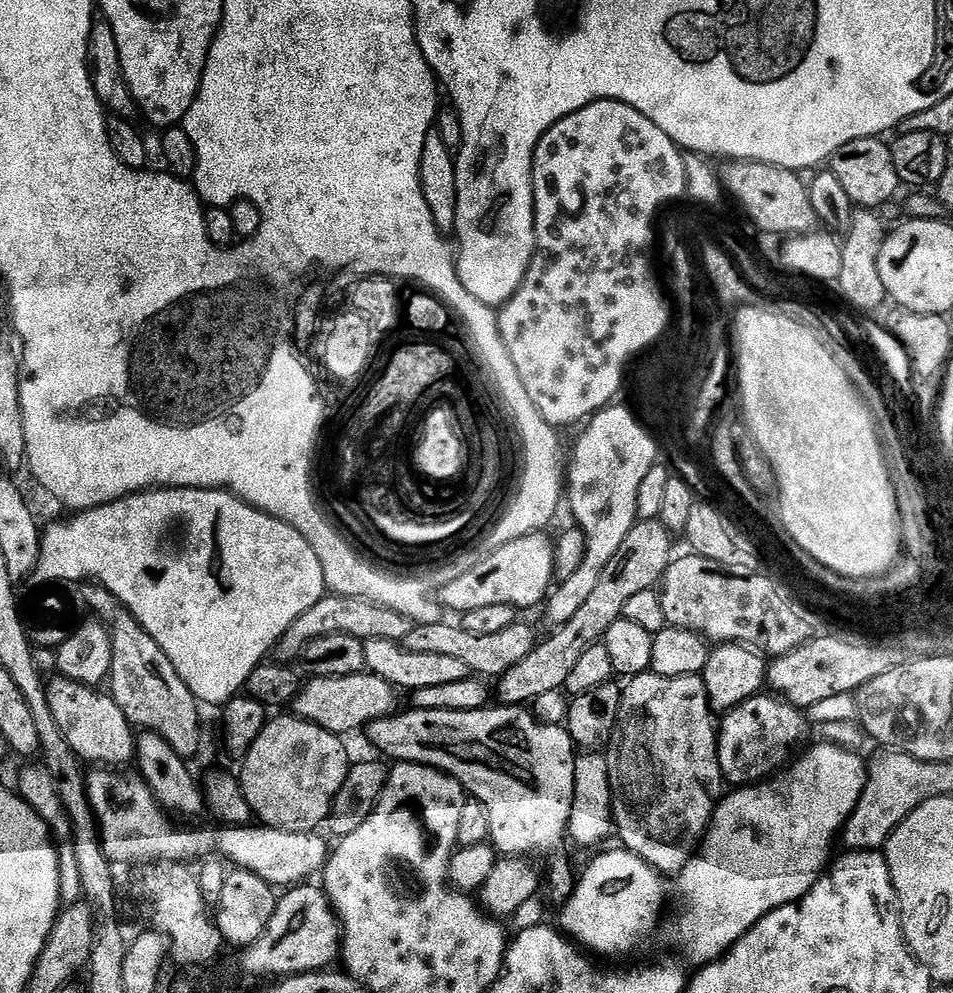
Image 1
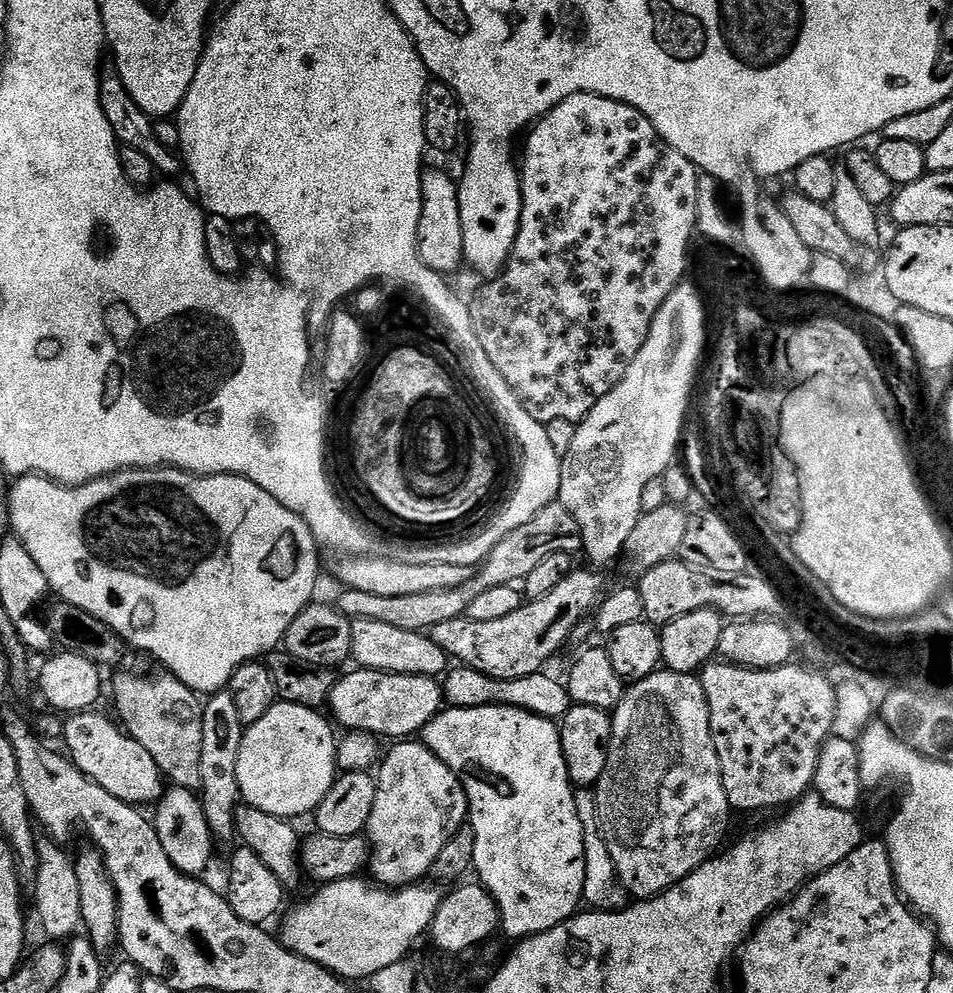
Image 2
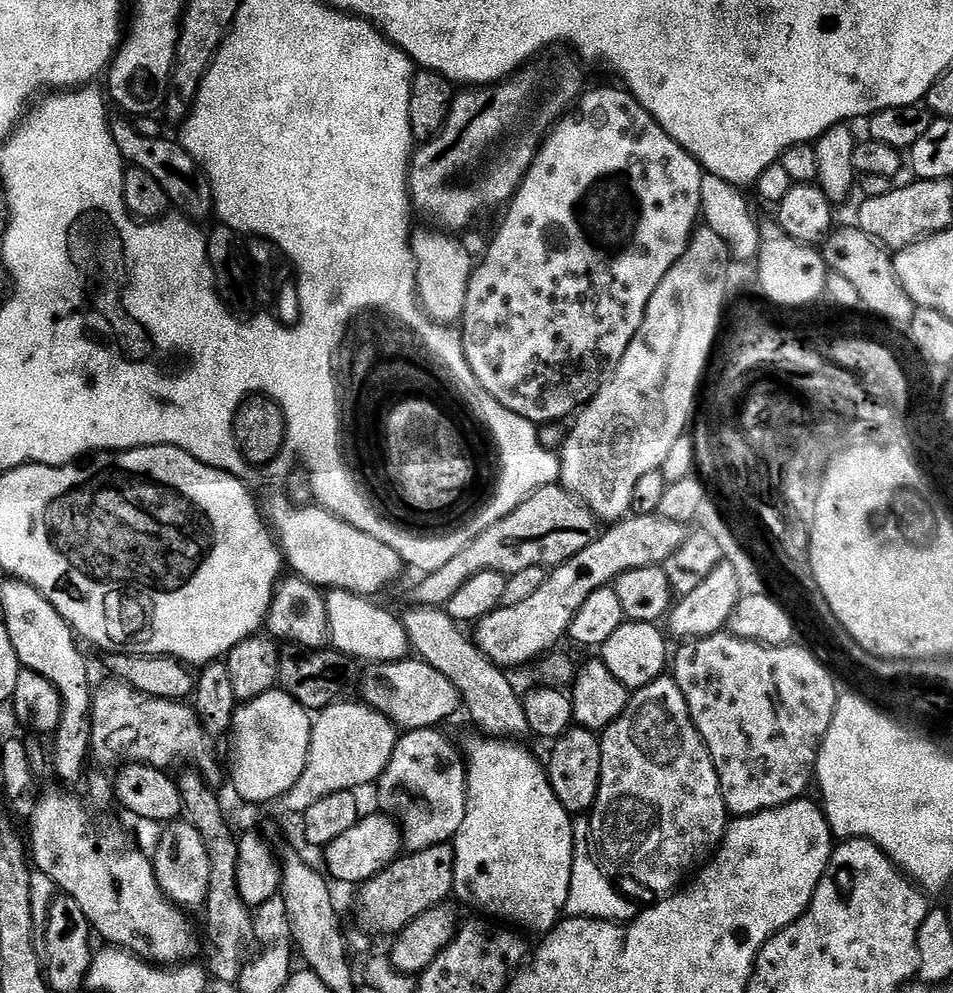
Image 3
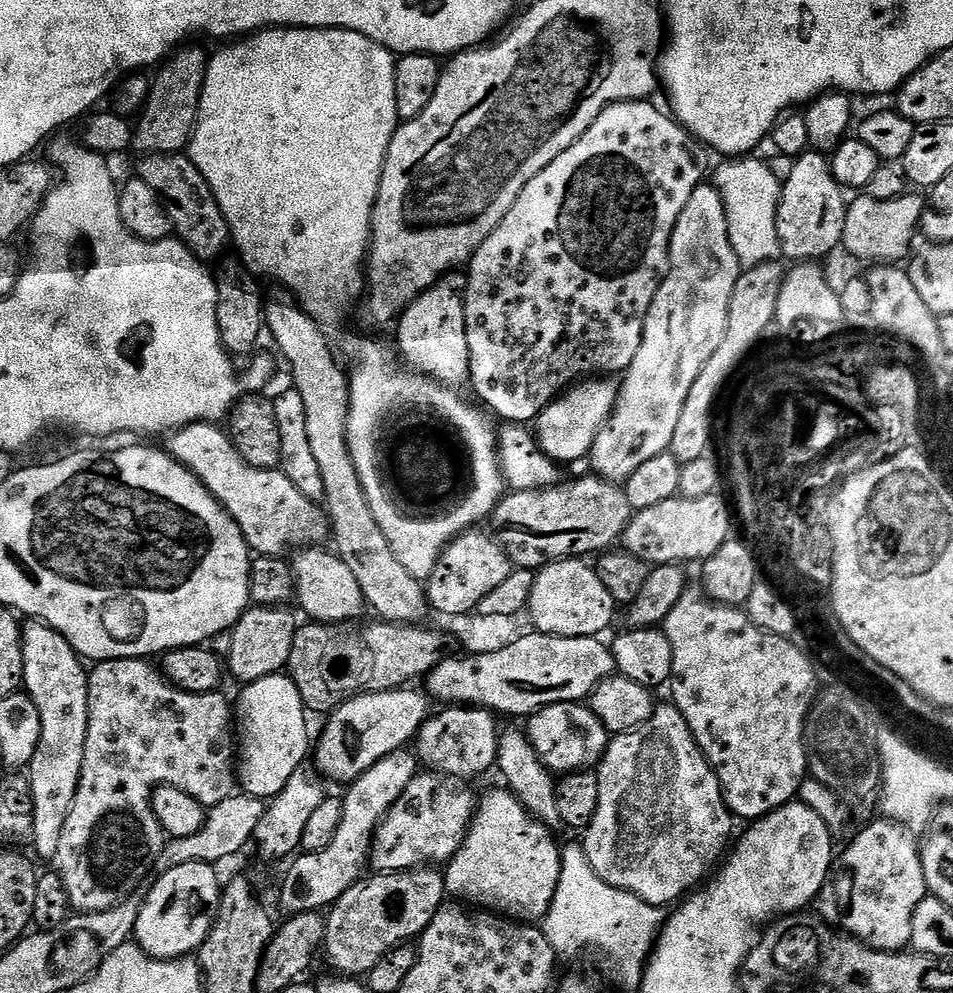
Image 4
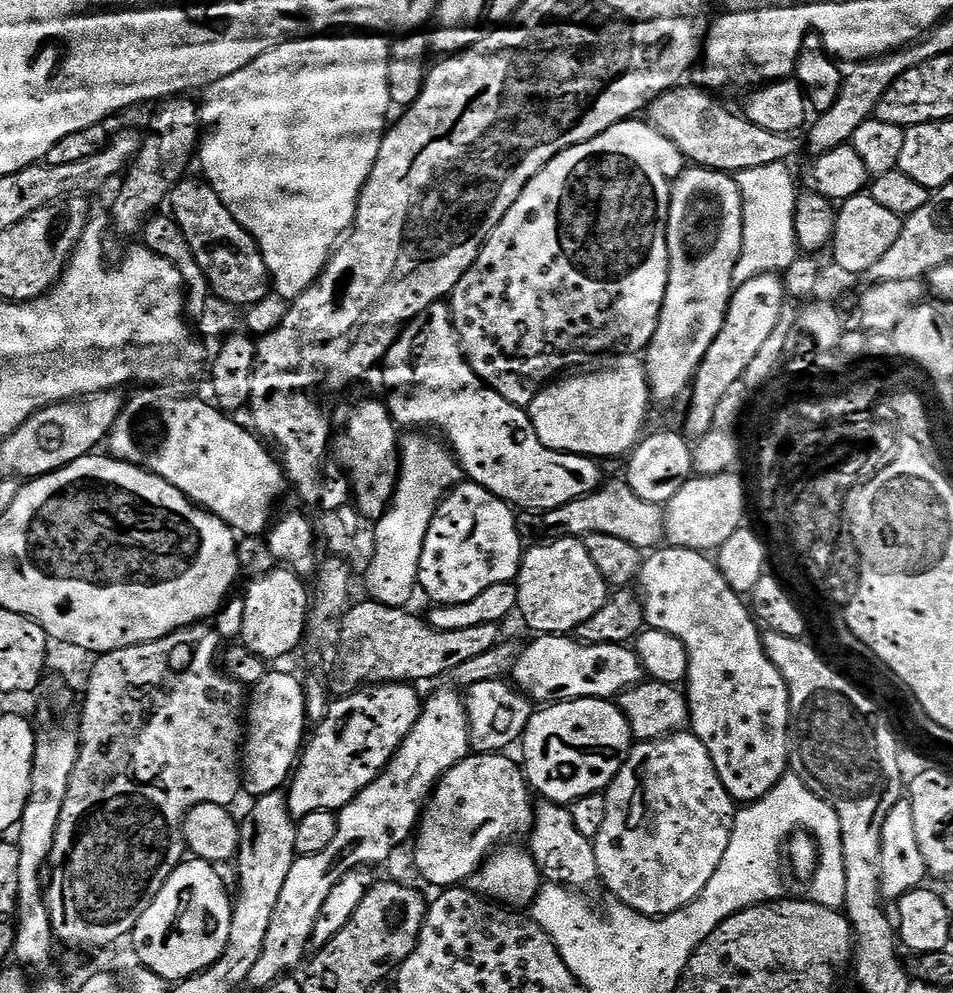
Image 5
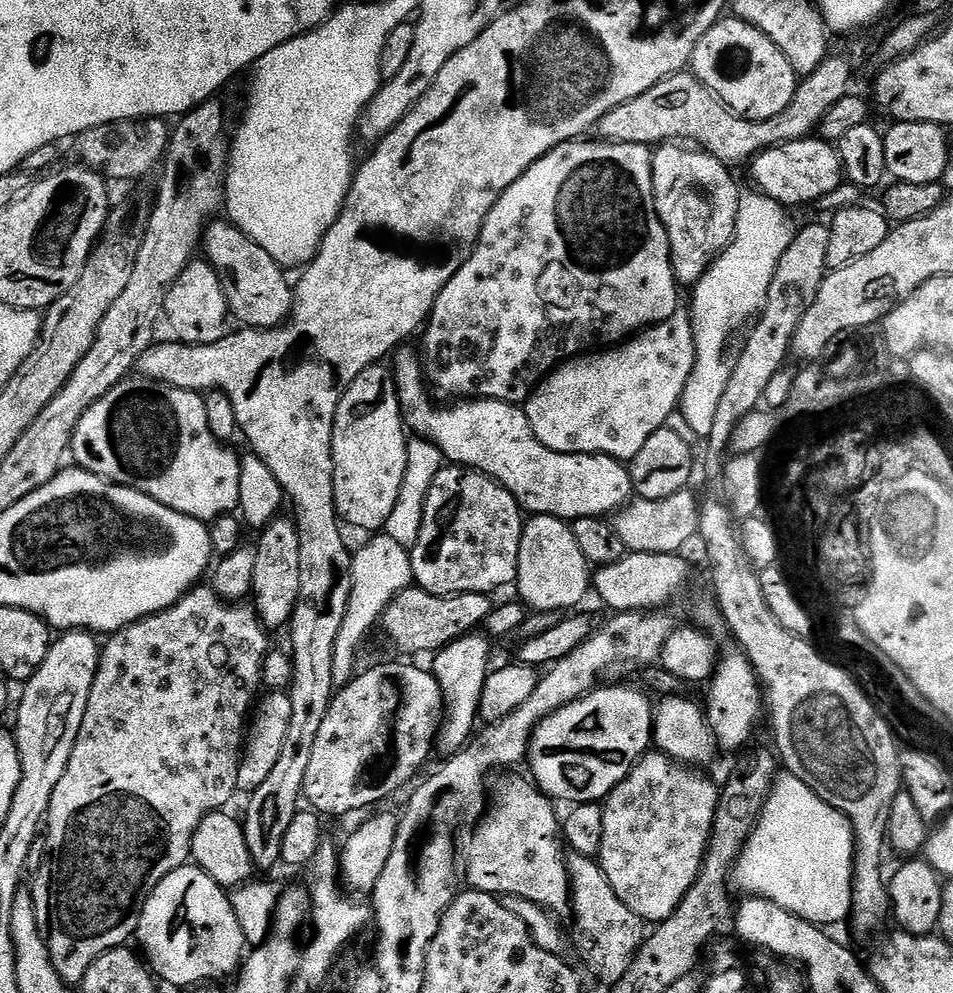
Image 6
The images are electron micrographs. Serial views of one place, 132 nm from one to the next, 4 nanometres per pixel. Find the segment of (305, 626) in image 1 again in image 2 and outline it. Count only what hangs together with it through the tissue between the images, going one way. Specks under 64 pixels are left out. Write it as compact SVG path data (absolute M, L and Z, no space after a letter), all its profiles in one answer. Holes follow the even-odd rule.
M555 502L546 506L540 513L534 515L534 520L518 530L507 534L469 575L468 581L457 588L434 590L426 594L402 594L398 598L382 598L382 594L366 594L363 590L349 588L341 591L338 607L349 620L373 620L386 622L386 626L395 626L398 630L427 633L442 622L450 622L450 618L464 615L466 606L478 598L485 590L494 590L494 586L516 584L522 582L542 562L542 558L550 558L550 554L563 552L579 553L584 546L584 539L578 530L578 522L574 522L574 514L566 510L563 504Z

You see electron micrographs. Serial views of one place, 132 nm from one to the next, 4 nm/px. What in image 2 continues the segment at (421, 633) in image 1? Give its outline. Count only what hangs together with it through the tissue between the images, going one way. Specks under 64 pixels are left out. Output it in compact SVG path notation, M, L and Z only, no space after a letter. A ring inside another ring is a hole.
M574 570L565 580L558 582L558 586L546 594L546 598L528 600L507 618L498 618L494 622L474 622L462 615L434 626L430 629L430 635L435 644L446 650L449 658L465 668L473 668L495 680L526 678L541 671L545 667L543 664L579 626L580 619L597 607L605 591L603 588L598 573Z

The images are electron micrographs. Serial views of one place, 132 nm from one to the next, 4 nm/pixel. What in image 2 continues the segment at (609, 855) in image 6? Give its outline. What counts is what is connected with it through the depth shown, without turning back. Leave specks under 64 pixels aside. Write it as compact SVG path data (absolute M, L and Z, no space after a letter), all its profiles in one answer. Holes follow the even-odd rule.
M657 670L644 680L637 680L625 691L620 700L620 704L611 713L612 737L608 747L608 757L606 758L606 770L602 770L602 778L594 786L596 797L596 815L599 827L606 846L610 850L610 858L616 867L616 875L619 883L625 884L636 898L651 898L659 896L670 886L682 882L698 866L702 866L717 851L716 848L724 840L724 835L728 832L728 814L730 807L723 789L722 774L720 773L718 750L715 749L714 738L712 737L712 727L708 717L708 703L702 690L699 679L695 675L687 672L670 672L667 670Z

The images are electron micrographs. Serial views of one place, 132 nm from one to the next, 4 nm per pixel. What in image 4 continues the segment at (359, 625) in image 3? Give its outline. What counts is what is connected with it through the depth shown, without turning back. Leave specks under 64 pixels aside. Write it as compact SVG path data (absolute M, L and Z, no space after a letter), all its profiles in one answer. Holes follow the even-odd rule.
M313 546L295 553L296 560L291 561L292 573L296 576L296 593L298 601L300 600L299 611L305 612L309 621L317 624L347 624L349 622L359 621L360 615L366 611L366 603L362 590L359 588L358 579L355 578L353 571L342 557L337 555L335 551L327 552L327 547Z

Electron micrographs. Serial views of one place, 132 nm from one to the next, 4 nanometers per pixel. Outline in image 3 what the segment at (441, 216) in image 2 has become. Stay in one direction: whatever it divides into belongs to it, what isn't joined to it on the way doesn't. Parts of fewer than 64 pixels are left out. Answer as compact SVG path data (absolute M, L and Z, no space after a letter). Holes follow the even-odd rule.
M444 230L417 231L411 237L416 259L416 295L429 319L440 326L456 326L463 321L466 310L466 290L474 271L474 259L455 235Z

